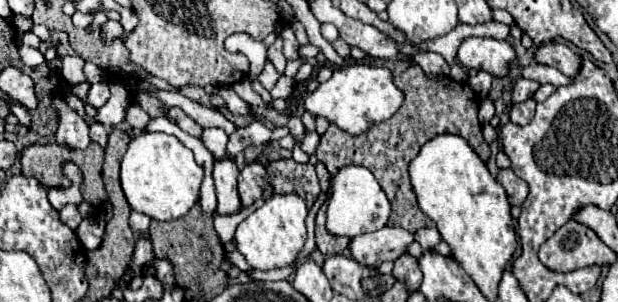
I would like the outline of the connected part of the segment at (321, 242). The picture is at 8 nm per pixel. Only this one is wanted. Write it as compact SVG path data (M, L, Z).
M321 205L319 213L317 213L317 225L315 225L315 241L317 241L317 249L323 255L337 255L343 253L347 247L347 239L345 237L333 237L327 229L325 229L325 205Z

